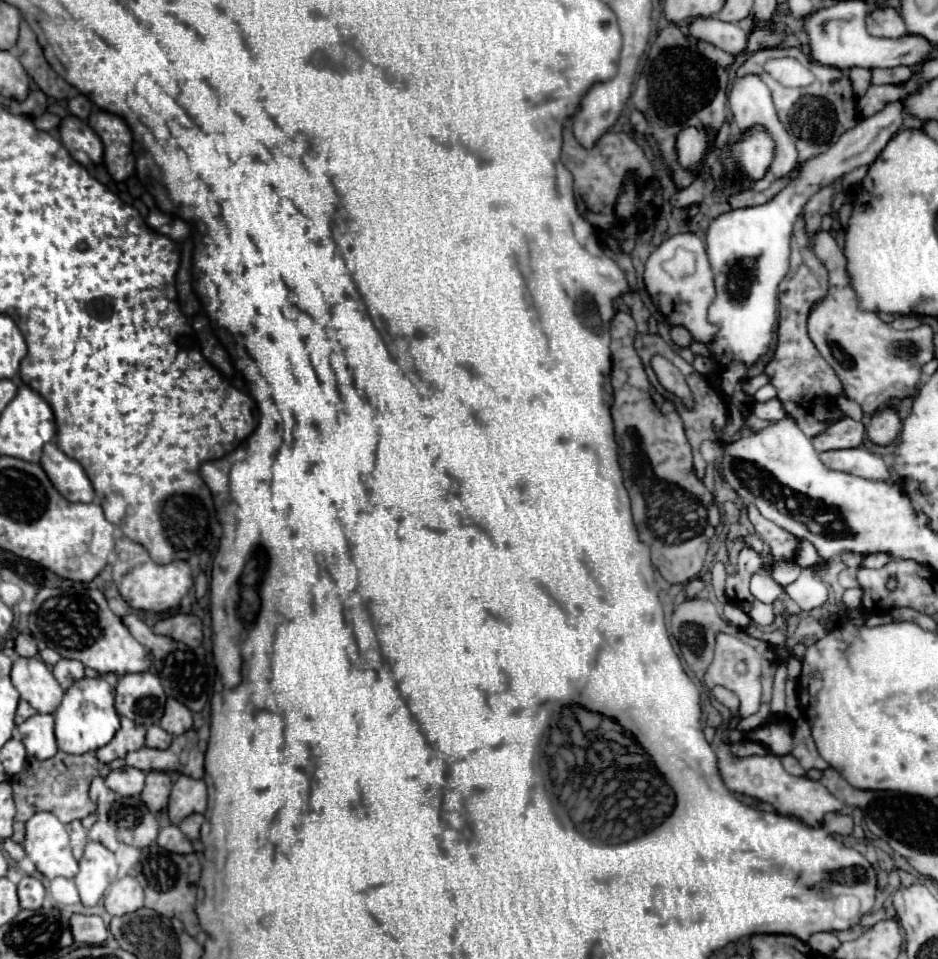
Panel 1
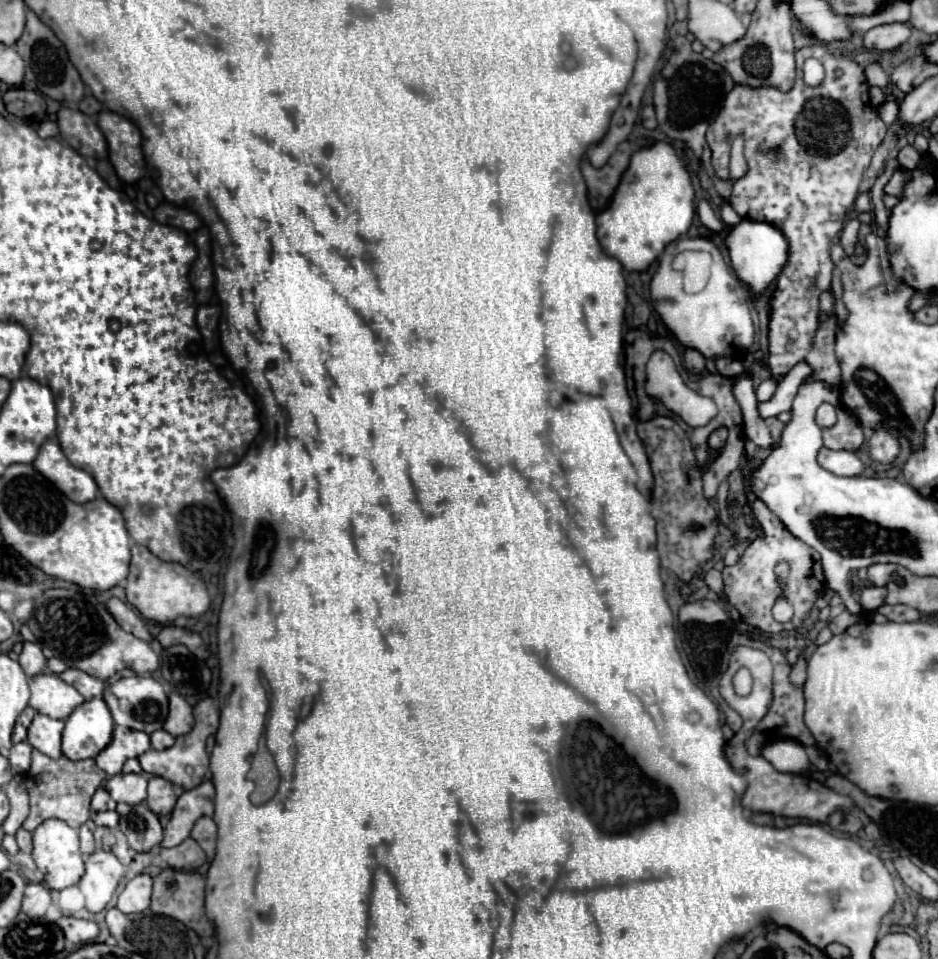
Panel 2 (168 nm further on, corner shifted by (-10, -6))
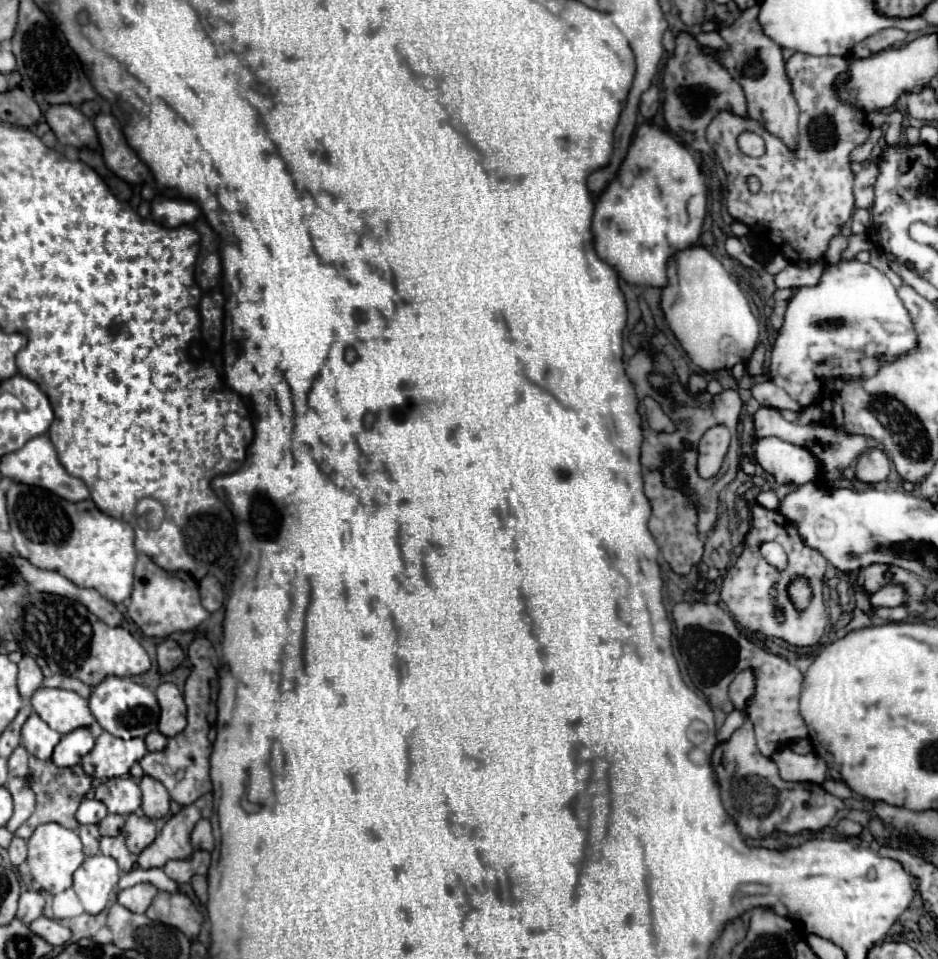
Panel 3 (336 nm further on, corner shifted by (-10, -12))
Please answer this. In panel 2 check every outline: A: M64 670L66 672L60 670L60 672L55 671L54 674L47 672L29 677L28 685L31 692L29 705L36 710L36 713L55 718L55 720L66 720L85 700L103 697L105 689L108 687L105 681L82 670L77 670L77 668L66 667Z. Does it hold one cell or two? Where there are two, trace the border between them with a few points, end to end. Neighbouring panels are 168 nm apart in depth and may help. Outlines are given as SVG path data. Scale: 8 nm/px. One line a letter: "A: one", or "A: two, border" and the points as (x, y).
A: two, border (59, 672), (58, 674), (85, 699)

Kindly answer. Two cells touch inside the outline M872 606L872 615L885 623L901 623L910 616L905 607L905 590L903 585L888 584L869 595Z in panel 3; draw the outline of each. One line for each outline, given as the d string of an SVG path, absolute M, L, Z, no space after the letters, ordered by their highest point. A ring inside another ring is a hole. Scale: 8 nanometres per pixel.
M888 584L874 592L874 594L869 595L870 604L873 607L896 607L905 605L905 590L903 585L898 584Z
M905 605L896 607L876 606L872 608L871 614L885 623L901 623L911 616Z

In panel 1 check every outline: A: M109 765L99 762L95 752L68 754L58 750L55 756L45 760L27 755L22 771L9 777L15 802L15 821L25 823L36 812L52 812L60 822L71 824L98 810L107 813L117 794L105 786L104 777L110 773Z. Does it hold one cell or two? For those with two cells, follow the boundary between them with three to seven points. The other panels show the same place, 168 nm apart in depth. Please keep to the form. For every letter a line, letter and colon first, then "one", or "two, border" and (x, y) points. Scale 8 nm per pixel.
A: two, border (103, 777), (96, 775), (90, 781), (88, 787), (88, 796), (97, 807)

